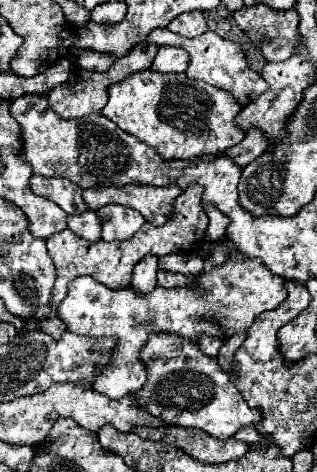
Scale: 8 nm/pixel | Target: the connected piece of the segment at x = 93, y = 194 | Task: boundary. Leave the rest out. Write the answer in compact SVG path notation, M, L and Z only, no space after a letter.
M129 184L121 188L87 188L83 190L83 200L91 210L97 210L107 204L121 204L137 210L149 224L163 226L173 216L173 202L179 194L183 194L183 190L177 184L161 188Z

